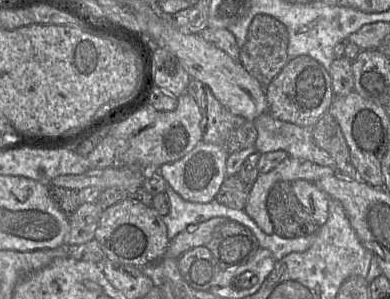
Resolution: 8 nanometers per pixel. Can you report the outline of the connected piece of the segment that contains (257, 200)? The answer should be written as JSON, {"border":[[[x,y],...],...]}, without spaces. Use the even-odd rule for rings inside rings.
{"border":[[[275,171],[266,174],[259,174],[258,178],[251,186],[249,198],[245,205],[245,212],[266,234],[274,234],[274,228],[267,210],[267,196],[271,188],[281,181],[280,176]]]}

